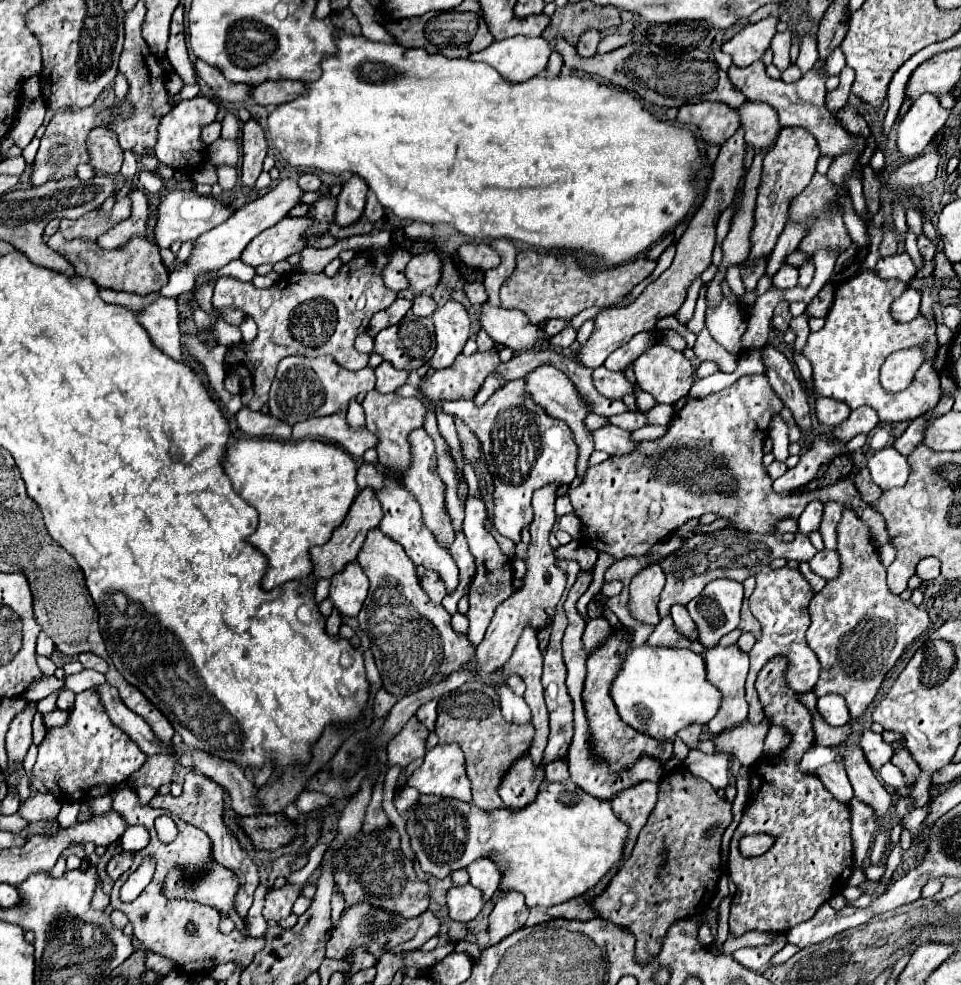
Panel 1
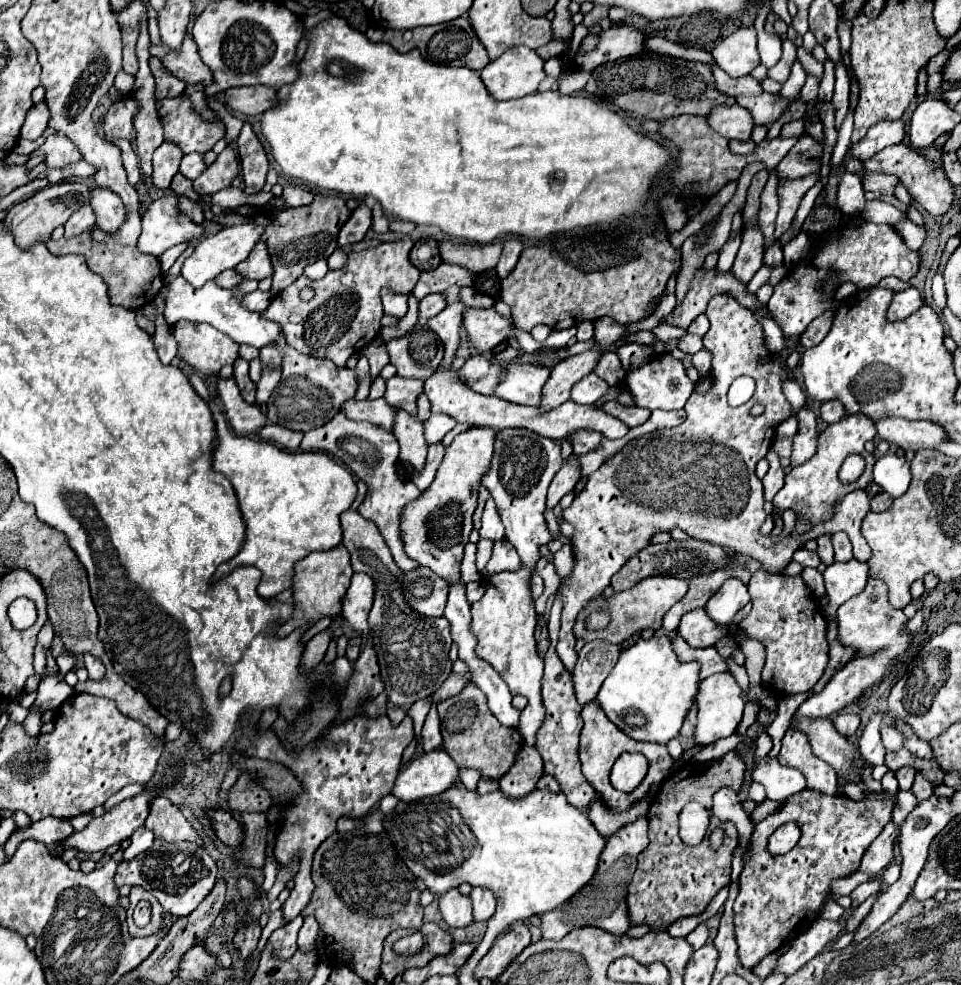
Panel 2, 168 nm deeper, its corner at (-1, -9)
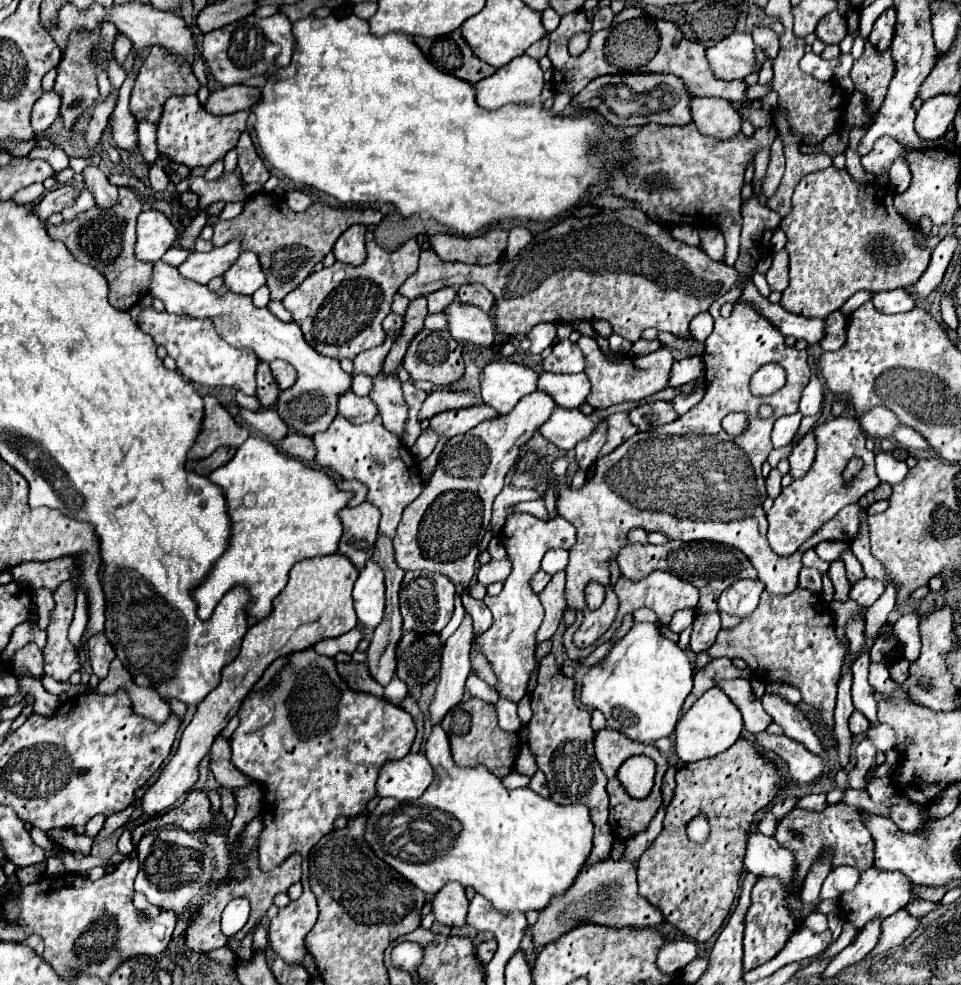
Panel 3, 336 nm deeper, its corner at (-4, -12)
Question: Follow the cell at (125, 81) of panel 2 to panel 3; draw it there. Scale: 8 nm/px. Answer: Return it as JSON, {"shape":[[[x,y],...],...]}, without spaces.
{"shape":[[[122,34],[122,36],[118,36],[116,38],[116,42],[114,42],[114,56],[116,56],[116,62],[124,68],[124,62],[126,62],[126,56],[130,54],[130,50],[132,50],[132,44],[130,44],[130,40]]]}

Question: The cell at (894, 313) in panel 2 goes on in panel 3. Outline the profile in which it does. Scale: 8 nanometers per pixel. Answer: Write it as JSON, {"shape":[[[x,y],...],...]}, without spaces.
{"shape":[[[896,288],[896,290],[888,290],[888,292],[878,292],[872,298],[874,306],[878,312],[882,314],[900,314],[900,312],[910,312],[916,302],[912,298],[912,294],[906,288]]]}

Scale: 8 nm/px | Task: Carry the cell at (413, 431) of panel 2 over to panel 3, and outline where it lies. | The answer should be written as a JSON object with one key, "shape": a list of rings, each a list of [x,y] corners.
{"shape":[[[380,372],[378,376],[374,376],[374,388],[370,392],[370,398],[380,408],[380,416],[384,420],[384,426],[402,440],[404,432],[406,432],[408,406],[402,398],[400,380],[396,378],[396,374],[384,376]]]}

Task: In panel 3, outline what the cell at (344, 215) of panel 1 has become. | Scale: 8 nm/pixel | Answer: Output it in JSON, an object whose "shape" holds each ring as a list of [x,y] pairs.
{"shape":[[[356,224],[356,226],[348,228],[334,246],[336,260],[338,262],[348,262],[348,264],[362,264],[364,256],[366,256],[364,234],[366,234],[364,224]]]}

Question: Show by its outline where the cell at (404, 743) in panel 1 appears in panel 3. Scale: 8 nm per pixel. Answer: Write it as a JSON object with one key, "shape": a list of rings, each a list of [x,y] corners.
{"shape":[[[314,648],[292,654],[280,674],[280,680],[270,688],[252,692],[244,700],[238,718],[240,724],[230,738],[232,762],[236,768],[240,768],[240,772],[266,786],[260,814],[264,820],[264,832],[258,838],[260,868],[272,870],[292,852],[300,852],[304,856],[304,874],[300,880],[304,894],[282,908],[276,918],[272,918],[268,932],[268,940],[276,954],[280,954],[286,962],[302,964],[306,952],[304,936],[310,932],[318,916],[318,900],[308,886],[308,854],[322,836],[334,830],[334,820],[338,816],[354,818],[366,812],[368,802],[376,796],[376,780],[384,762],[400,760],[410,752],[416,736],[414,720],[408,712],[392,706],[384,698],[352,692],[338,676],[336,662],[316,654]]]}

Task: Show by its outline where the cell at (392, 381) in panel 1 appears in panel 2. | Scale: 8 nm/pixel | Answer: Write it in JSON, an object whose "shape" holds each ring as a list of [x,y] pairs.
{"shape":[[[391,377],[387,379],[387,393],[385,401],[405,409],[407,413],[417,413],[417,397],[423,393],[423,381],[421,379],[407,379],[407,377]]]}

